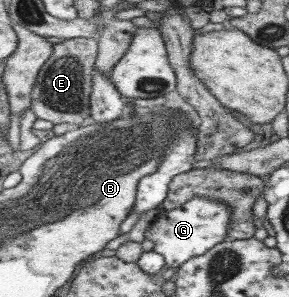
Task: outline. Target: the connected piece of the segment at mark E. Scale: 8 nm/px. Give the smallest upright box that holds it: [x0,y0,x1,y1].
[31,37,98,128]

